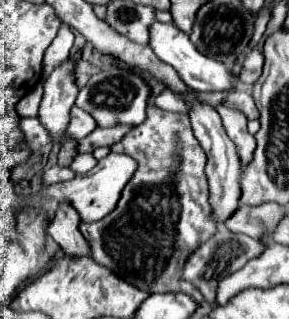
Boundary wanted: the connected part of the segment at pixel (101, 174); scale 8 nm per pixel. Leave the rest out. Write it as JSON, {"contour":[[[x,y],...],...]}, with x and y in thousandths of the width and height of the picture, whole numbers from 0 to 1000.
{"contour":[[[374,483],[311,539],[270,545],[263,558],[249,558],[235,571],[159,583],[138,602],[138,614],[145,621],[187,621],[201,633],[228,627],[228,633],[242,633],[242,646],[256,646],[256,658],[270,658],[270,671],[277,671],[277,683],[291,696],[339,696],[339,690],[353,690],[360,677],[374,677],[394,658],[422,589],[457,558],[471,527],[478,527],[478,514],[457,495],[443,495],[436,483]]]}

